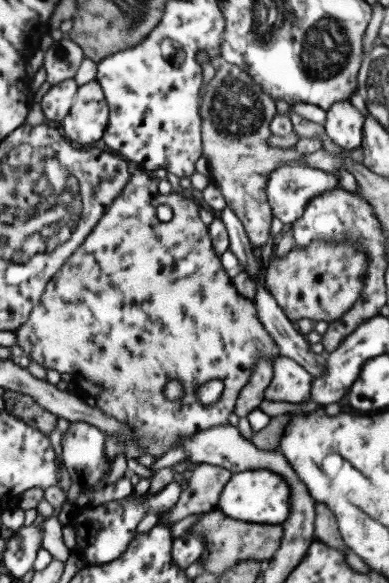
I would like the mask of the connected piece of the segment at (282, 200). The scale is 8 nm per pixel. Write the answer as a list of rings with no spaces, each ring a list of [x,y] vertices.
[[[295,159],[285,161],[283,166],[279,166],[275,172],[269,174],[266,184],[267,198],[272,208],[272,216],[279,218],[287,228],[292,225],[304,213],[307,203],[318,194],[323,194],[328,190],[339,188],[339,179],[333,174],[327,174],[323,170],[307,166],[305,161]]]

